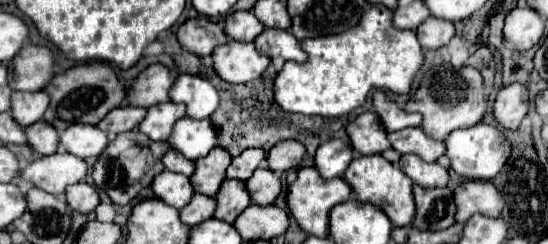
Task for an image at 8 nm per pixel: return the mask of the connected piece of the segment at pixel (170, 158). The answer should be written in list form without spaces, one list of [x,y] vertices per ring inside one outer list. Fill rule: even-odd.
[[[168,150],[168,152],[164,154],[164,158],[162,158],[162,164],[166,166],[166,170],[170,170],[170,172],[180,172],[180,174],[184,174],[184,176],[194,174],[194,170],[196,170],[196,164],[194,164],[192,160],[188,160],[186,156],[178,154],[178,150]]]

